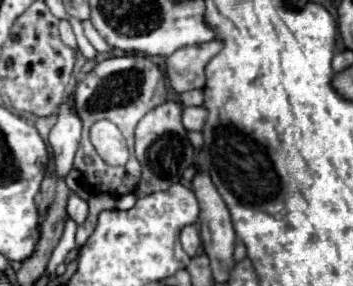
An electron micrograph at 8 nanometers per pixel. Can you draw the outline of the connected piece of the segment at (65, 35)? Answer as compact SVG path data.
M60 20L60 38L70 48L76 48L76 38L74 38L74 32L72 32L72 26L68 20Z

